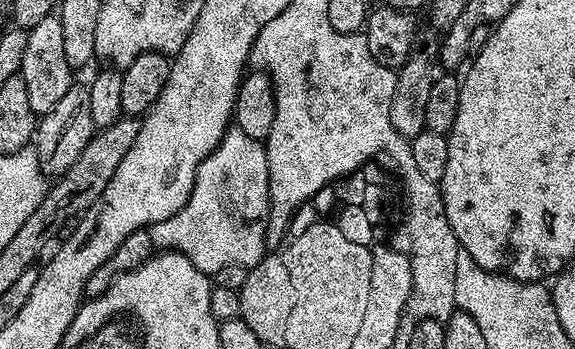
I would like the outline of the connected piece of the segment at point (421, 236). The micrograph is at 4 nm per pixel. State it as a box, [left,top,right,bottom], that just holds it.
[398,157,462,321]

